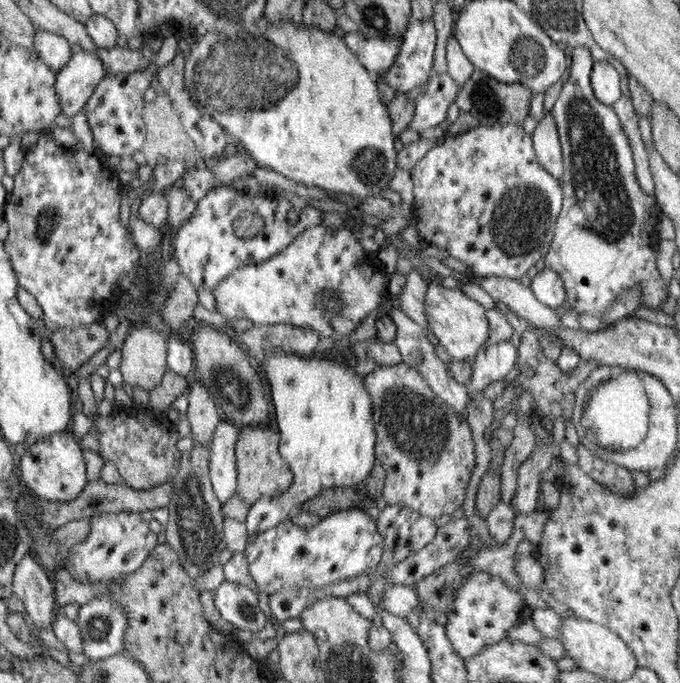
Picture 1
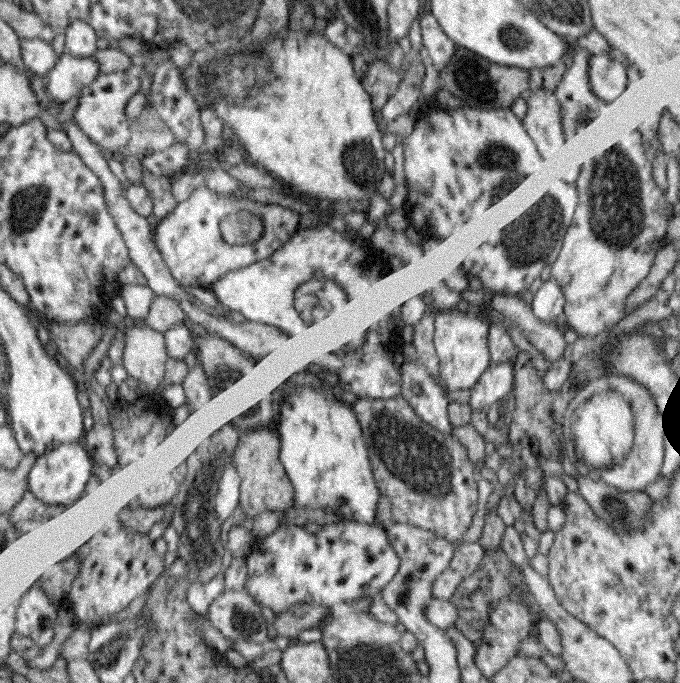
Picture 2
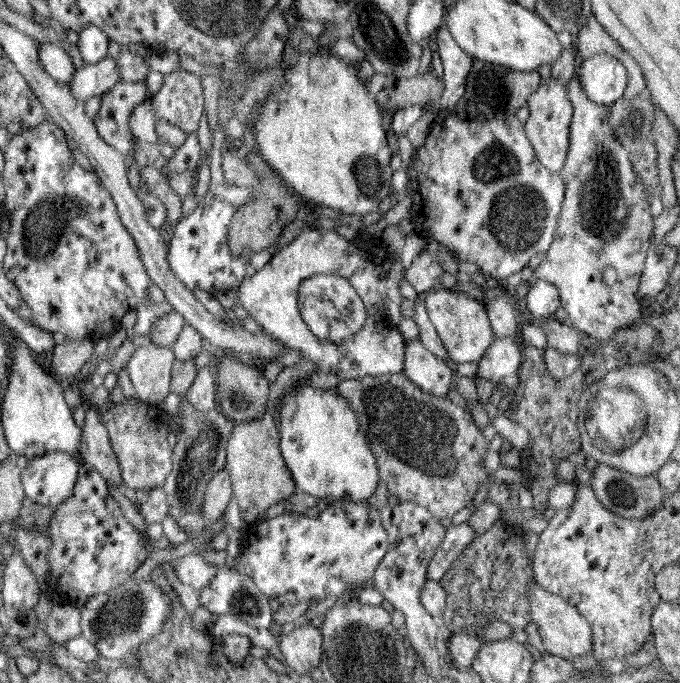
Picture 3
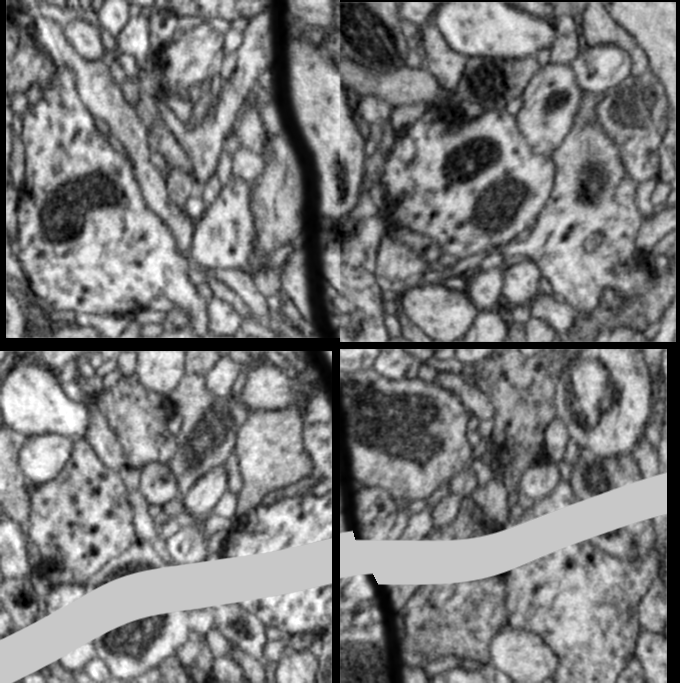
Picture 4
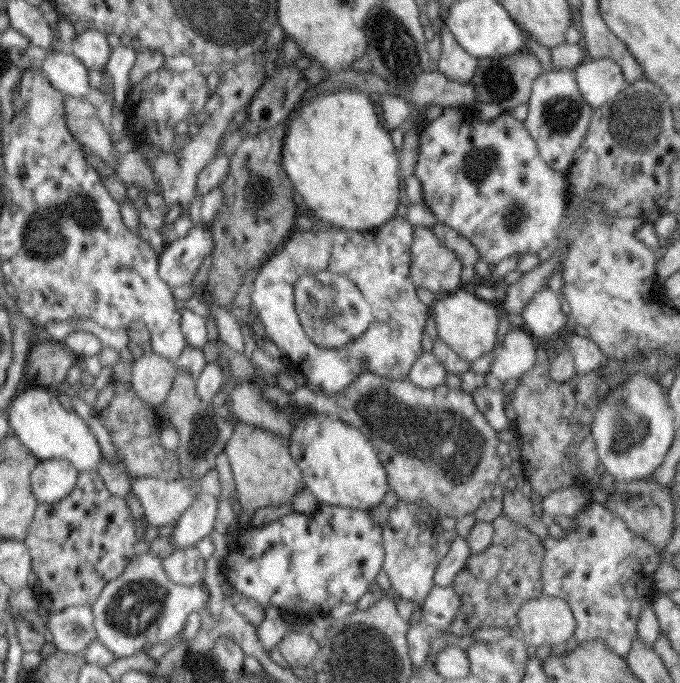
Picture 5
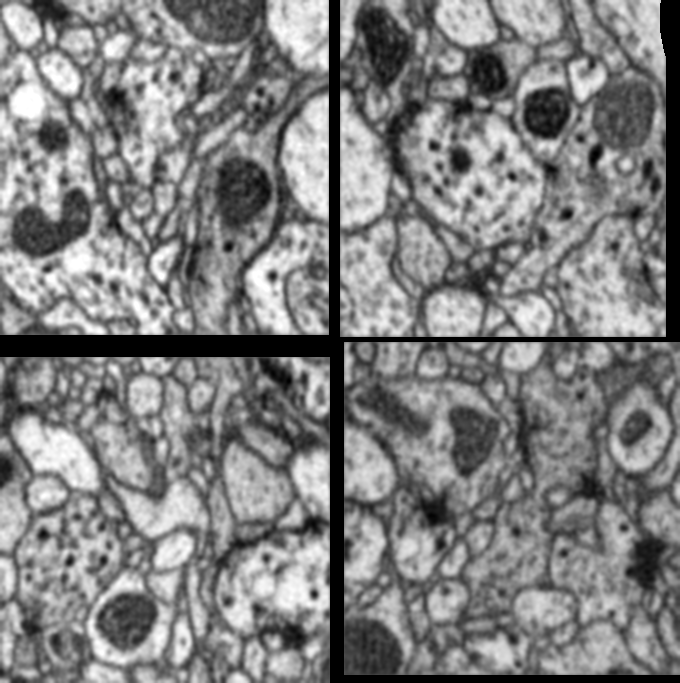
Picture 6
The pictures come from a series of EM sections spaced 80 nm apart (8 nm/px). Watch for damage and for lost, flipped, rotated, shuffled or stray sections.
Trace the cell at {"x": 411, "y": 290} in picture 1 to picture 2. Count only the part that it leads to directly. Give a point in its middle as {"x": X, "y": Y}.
{"x": 424, "y": 333}

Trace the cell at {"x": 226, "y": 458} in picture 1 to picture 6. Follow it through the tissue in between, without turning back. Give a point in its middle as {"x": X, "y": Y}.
{"x": 176, "y": 549}

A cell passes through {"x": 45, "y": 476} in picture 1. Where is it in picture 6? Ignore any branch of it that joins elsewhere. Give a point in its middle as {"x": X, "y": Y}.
{"x": 45, "y": 494}

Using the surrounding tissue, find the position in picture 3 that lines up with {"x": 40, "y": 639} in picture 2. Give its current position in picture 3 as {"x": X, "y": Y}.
{"x": 29, "y": 612}

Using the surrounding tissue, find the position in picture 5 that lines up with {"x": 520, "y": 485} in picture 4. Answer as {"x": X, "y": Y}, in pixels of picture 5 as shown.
{"x": 549, "y": 502}

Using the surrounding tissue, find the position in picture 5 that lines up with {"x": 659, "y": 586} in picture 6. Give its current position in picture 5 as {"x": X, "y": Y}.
{"x": 656, "y": 595}

